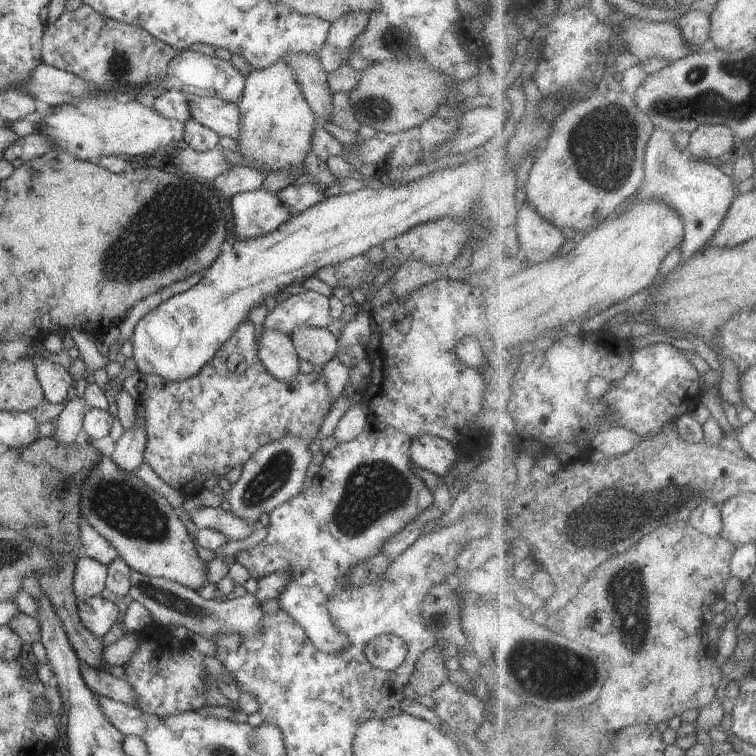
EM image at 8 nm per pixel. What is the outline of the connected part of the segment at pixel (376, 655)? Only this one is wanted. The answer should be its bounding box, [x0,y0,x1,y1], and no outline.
[365,633,407,671]

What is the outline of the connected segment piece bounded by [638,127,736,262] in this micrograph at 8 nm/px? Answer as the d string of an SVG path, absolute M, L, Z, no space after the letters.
M657 127L654 136L650 139L645 165L647 176L644 186L638 193L638 200L662 200L668 206L676 208L676 212L680 212L687 228L686 240L682 242L680 249L684 252L683 262L688 262L696 252L700 251L700 248L710 243L723 227L736 200L736 182L724 170L720 170L720 165L717 166L708 160L702 160L690 148L680 148L680 144L676 142L675 134L662 127Z

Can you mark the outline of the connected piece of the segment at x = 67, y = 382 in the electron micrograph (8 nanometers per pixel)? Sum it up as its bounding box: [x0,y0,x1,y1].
[35,358,74,404]

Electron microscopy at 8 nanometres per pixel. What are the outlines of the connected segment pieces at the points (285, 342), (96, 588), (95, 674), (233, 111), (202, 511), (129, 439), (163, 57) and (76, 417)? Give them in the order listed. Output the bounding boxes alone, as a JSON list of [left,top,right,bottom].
[[258,328,300,380],[73,554,107,602],[80,662,136,705],[188,95,240,141],[190,507,260,541],[111,402,147,472],[40,4,180,98],[51,397,88,446]]

